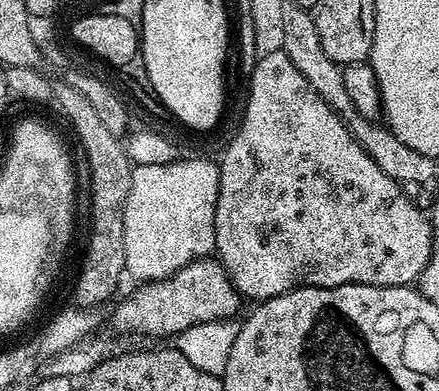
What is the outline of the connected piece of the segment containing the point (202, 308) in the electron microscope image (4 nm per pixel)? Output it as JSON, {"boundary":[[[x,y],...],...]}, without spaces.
{"boundary":[[[214,258],[194,260],[168,278],[148,280],[139,283],[137,287],[127,300],[119,299],[113,305],[114,328],[118,332],[139,332],[142,336],[177,338],[197,323],[228,320],[239,315],[237,312],[240,293],[226,273],[225,266]]]}

